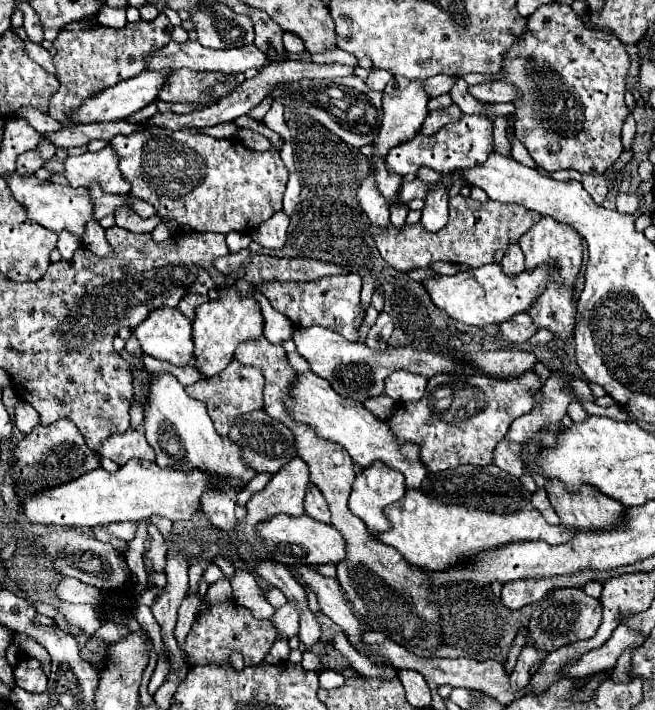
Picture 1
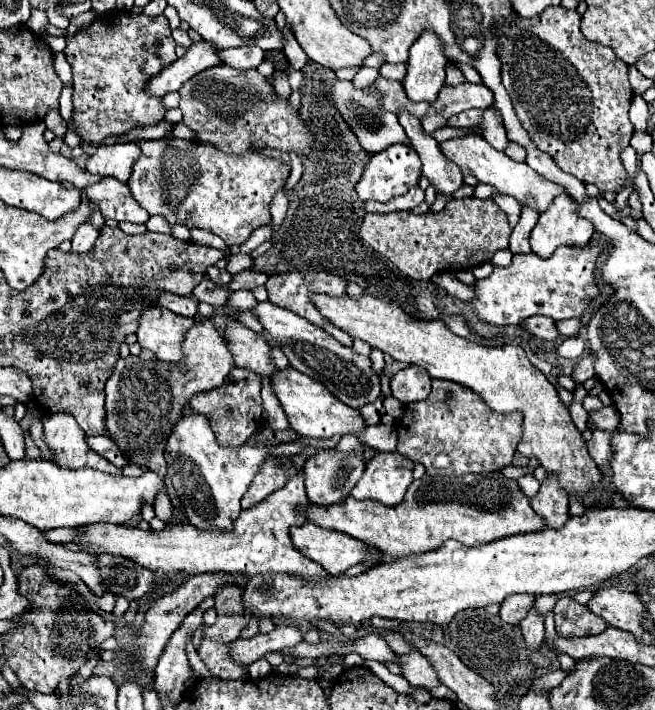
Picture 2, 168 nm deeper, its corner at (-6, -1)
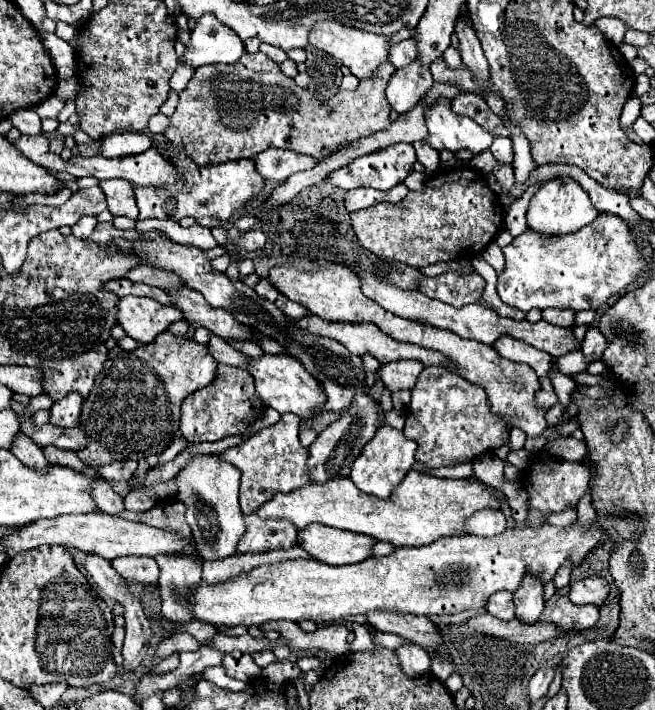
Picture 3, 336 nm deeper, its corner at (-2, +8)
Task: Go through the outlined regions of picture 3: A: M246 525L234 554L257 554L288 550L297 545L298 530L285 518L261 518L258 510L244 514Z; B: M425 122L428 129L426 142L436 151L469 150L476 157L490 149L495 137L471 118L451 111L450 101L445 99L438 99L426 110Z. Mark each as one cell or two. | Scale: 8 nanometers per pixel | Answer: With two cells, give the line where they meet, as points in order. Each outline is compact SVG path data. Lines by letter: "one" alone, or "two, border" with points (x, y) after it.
A: one
B: one

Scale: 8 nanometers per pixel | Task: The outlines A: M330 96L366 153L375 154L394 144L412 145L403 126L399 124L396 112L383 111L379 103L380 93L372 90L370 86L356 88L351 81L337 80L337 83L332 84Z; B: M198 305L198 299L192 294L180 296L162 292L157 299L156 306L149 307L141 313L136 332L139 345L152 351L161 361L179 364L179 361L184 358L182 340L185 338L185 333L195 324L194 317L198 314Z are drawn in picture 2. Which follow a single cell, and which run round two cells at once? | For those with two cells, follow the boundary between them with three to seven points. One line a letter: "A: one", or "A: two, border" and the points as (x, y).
A: one
B: two, border (156, 306), (168, 308), (182, 316), (193, 318)

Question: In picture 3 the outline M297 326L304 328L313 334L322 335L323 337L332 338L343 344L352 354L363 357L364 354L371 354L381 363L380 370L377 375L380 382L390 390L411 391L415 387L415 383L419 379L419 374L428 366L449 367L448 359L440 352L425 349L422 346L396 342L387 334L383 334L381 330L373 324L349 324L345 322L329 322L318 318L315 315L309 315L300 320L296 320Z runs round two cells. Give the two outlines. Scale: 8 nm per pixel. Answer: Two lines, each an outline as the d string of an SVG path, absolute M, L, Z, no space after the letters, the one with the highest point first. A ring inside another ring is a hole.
M309 315L300 320L296 320L297 326L304 328L313 334L322 335L323 337L332 338L343 344L352 354L363 357L364 354L371 354L381 364L386 362L400 361L400 360L418 360L422 362L424 367L428 366L443 366L449 367L448 359L440 352L425 349L422 346L415 344L408 344L403 342L396 342L387 334L383 334L381 330L373 324L349 324L345 322L329 322L318 318L315 315Z
M400 360L381 364L377 375L380 382L391 393L411 391L415 387L422 370L424 370L423 363L418 362L418 360Z

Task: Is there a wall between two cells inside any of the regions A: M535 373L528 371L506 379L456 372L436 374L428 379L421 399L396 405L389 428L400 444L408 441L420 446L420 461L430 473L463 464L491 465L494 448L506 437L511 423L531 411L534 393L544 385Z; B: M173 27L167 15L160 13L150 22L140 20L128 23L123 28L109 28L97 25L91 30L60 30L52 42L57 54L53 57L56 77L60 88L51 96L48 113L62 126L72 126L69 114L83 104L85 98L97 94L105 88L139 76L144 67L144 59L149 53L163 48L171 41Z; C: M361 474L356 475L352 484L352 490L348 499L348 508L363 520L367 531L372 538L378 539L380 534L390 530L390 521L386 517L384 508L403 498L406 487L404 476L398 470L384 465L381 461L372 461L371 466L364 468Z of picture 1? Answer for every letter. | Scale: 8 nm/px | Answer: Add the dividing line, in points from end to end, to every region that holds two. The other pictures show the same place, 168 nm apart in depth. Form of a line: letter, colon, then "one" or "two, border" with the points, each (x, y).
A: one
B: one
C: one

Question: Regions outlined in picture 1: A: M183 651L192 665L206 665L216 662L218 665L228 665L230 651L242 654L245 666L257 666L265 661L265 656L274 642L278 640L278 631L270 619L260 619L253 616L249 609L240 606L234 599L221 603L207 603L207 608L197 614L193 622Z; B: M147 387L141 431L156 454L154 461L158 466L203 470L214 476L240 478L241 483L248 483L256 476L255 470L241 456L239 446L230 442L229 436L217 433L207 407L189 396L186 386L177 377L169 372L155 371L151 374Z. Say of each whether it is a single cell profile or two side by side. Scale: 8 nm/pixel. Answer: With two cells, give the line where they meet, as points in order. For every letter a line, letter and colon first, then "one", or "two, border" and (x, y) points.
A: one
B: one

